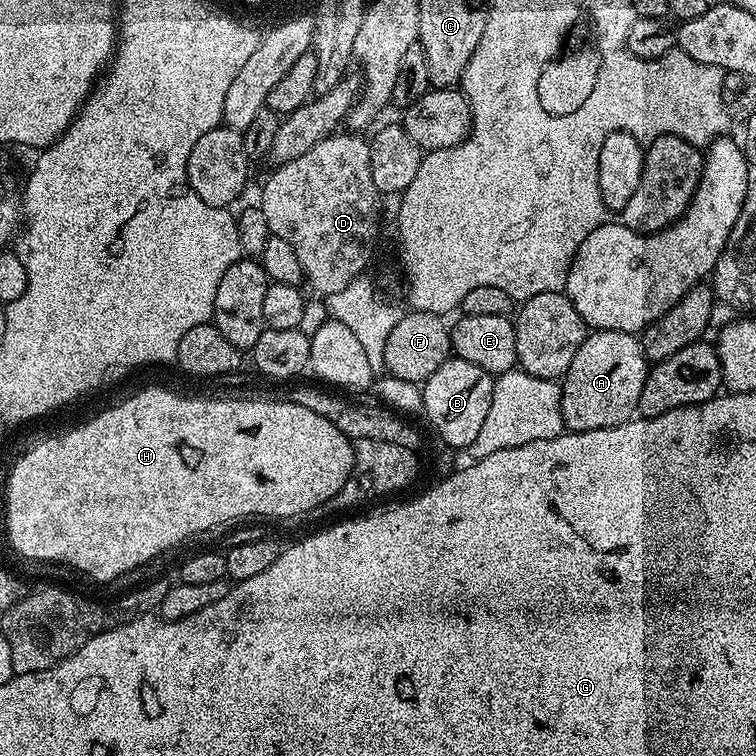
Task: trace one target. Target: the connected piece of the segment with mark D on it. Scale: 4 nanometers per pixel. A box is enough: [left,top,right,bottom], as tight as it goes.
[258,134,382,298]

